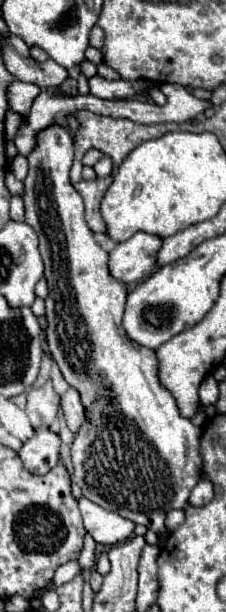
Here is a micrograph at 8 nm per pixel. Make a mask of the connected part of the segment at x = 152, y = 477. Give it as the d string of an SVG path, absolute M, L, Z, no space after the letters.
M50 126L42 130L36 140L38 146L28 154L30 170L24 180L24 208L26 224L30 224L40 238L40 254L50 288L50 296L46 298L48 346L66 382L80 392L86 406L86 422L72 444L72 480L82 488L84 498L160 534L164 532L166 512L172 508L184 508L192 488L202 480L202 428L194 426L188 418L182 418L172 394L160 386L154 350L132 342L122 328L128 292L122 282L110 276L108 252L94 240L94 234L84 220L82 198L70 184L68 172L74 148L68 130L62 126Z

